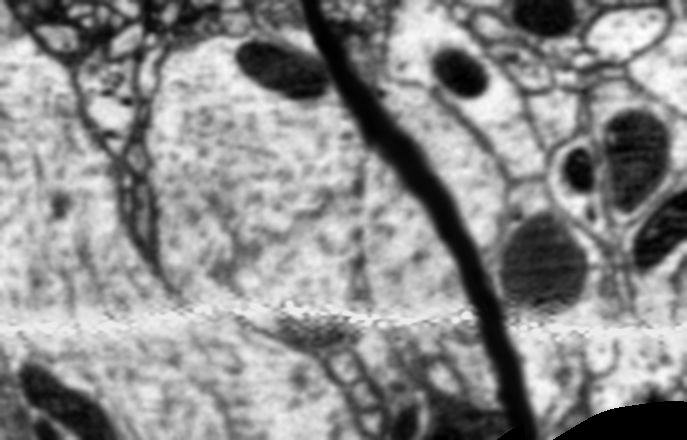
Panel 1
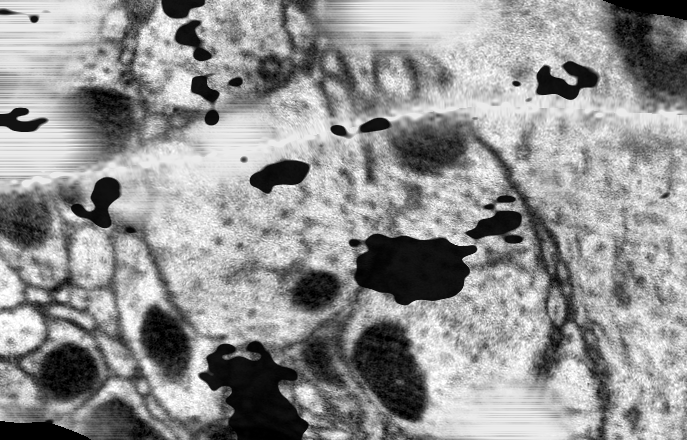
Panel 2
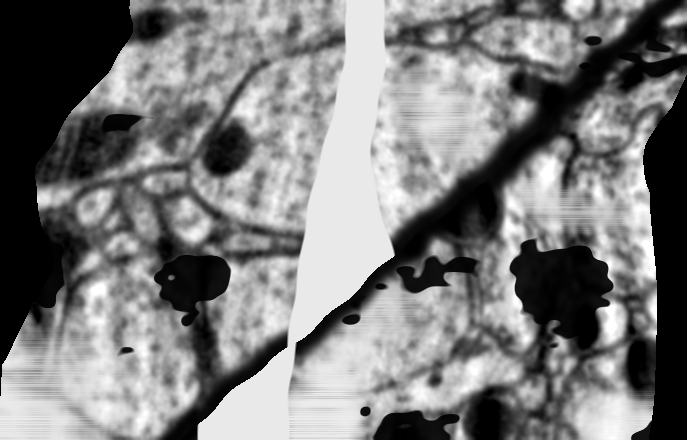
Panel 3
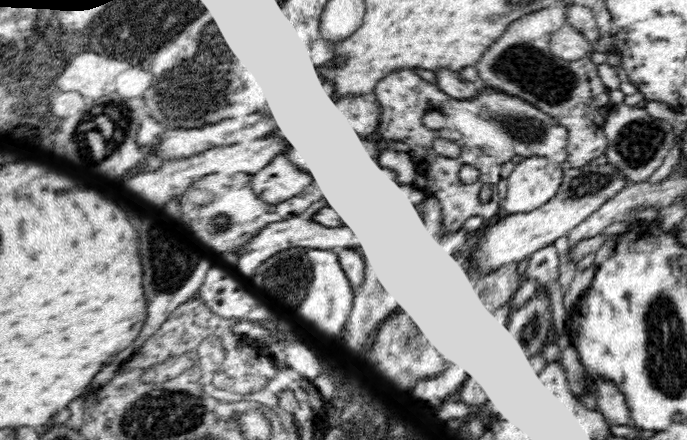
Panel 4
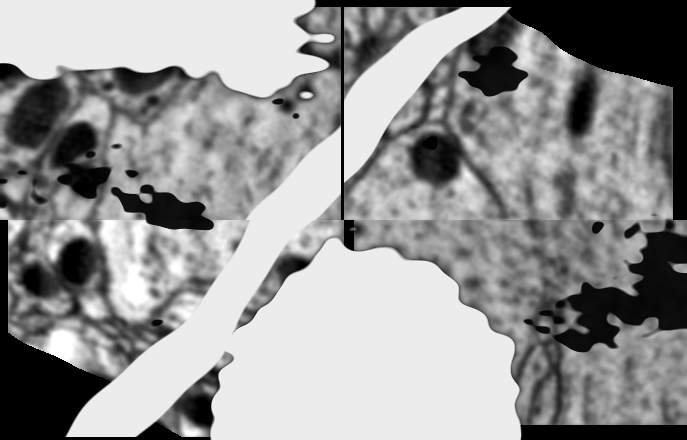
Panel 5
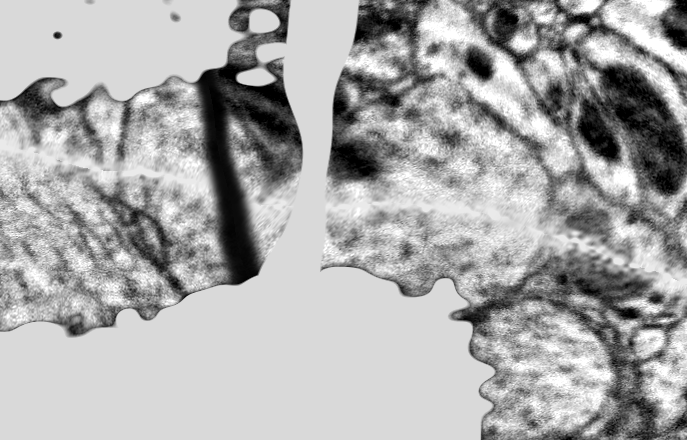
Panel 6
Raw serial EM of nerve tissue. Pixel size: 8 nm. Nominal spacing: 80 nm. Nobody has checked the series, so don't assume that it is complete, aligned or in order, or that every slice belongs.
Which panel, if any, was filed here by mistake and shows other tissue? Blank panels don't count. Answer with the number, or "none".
4

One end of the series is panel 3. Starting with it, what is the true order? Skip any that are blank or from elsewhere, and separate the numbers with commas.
3, 5, 6, 1, 2

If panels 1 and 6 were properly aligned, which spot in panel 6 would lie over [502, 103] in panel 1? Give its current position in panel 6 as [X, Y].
[512, 75]

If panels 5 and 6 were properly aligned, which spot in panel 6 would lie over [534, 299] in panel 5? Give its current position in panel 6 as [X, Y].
[169, 250]

